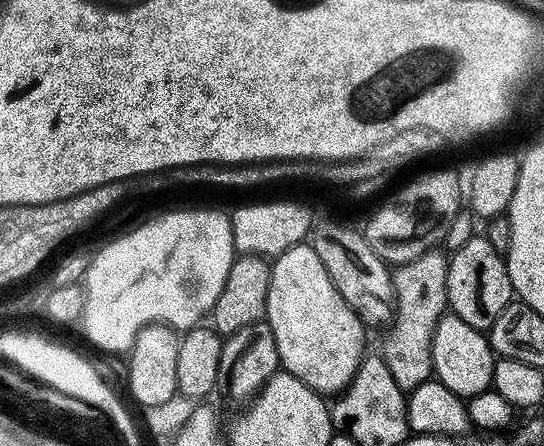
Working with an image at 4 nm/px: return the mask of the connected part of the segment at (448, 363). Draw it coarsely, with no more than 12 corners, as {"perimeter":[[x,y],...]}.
{"perimeter":[[445,314],[431,371],[471,398],[492,388],[497,357],[481,329]]}

